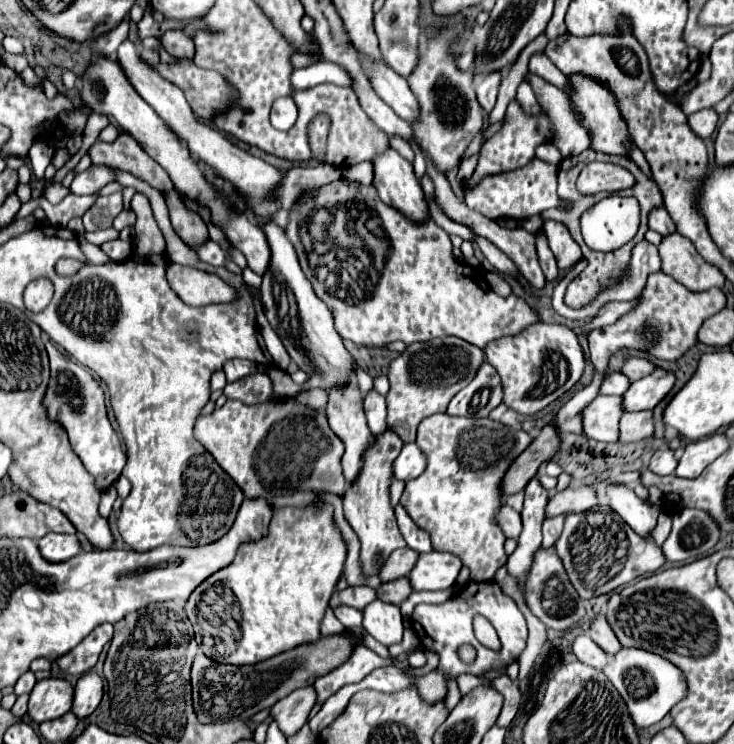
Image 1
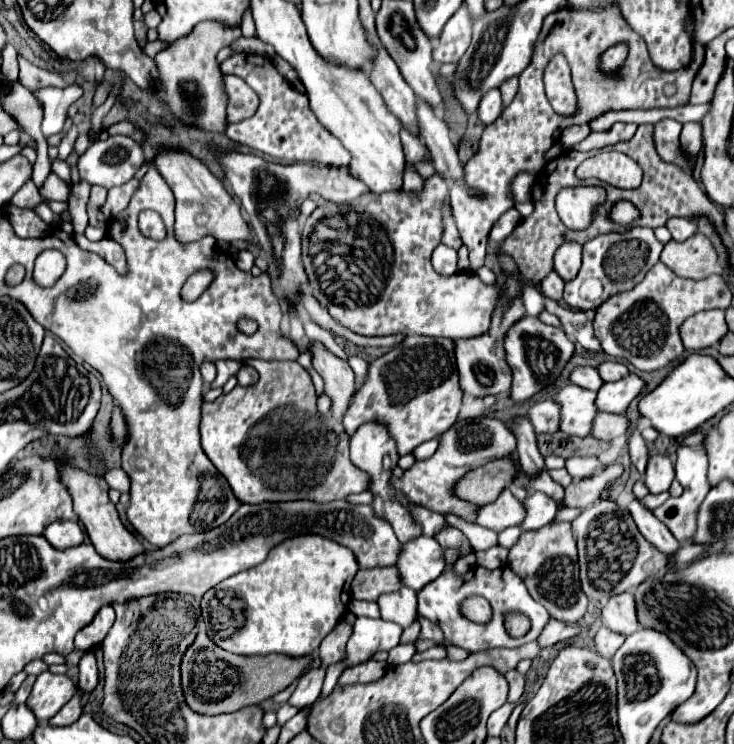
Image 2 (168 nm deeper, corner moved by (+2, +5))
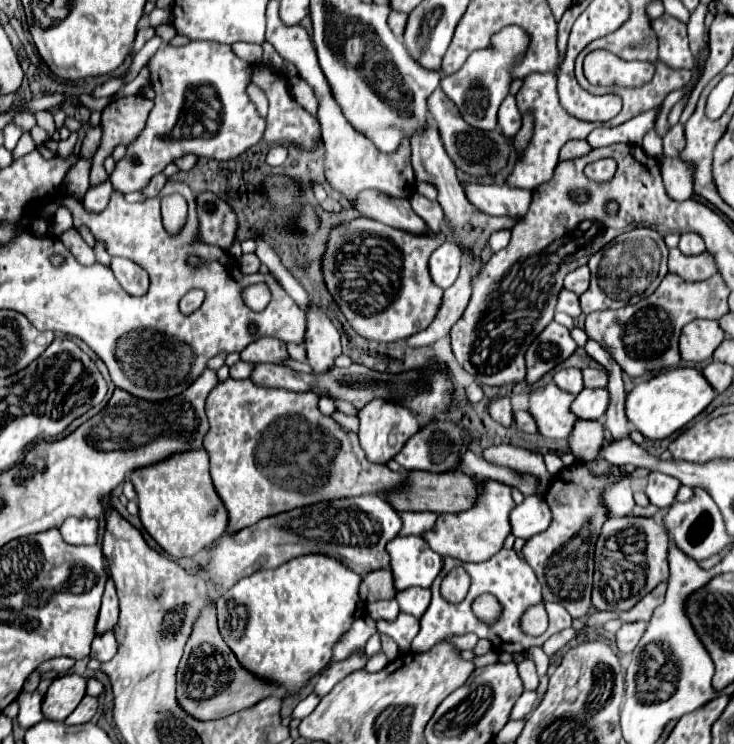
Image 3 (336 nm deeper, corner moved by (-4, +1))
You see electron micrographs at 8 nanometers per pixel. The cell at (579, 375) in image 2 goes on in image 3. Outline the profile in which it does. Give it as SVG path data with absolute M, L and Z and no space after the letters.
M577 368L557 370L555 376L553 376L553 382L555 382L561 390L565 390L565 392L569 392L569 394L575 394L575 392L583 390L583 380L581 380Z

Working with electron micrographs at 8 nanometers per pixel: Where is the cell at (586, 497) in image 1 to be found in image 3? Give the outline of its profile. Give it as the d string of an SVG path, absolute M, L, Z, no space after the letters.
M527 496L509 514L513 536L529 540L531 536L543 532L551 524L551 510L541 496Z

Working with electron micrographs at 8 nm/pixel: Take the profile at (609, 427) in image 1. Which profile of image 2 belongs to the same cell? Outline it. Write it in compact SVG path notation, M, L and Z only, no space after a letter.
M565 386L555 400L561 404L561 432L569 436L589 436L593 432L593 420L597 416L595 404L597 392L589 392L581 386Z

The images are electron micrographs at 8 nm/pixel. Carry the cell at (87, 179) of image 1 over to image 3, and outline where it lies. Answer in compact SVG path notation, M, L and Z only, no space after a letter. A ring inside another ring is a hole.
M195 40L189 42L187 46L171 46L171 44L161 44L161 48L149 58L147 68L151 72L151 86L155 90L155 106L149 114L147 126L141 132L141 136L127 146L127 154L123 160L117 162L113 174L111 174L111 184L115 190L121 192L137 192L143 190L149 180L163 172L167 164L175 162L177 158L183 158L185 154L197 154L203 158L211 160L229 160L237 158L251 146L255 146L265 132L265 118L259 116L255 104L247 96L247 86L251 84L251 64L241 60L239 56L233 54L231 46L219 44L213 40ZM199 86L211 86L217 94L217 100L221 104L221 110L213 110L209 104L203 100L197 100L201 104L191 104L189 96L199 88Z

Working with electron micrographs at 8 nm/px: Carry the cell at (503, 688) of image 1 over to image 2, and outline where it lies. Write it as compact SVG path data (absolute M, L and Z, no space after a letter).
M509 670L509 672L505 674L505 678L507 678L507 682L509 682L509 698L507 698L507 702L509 702L509 704L515 704L515 702L521 698L521 694L523 694L525 678L523 678L523 674L519 674L517 670Z

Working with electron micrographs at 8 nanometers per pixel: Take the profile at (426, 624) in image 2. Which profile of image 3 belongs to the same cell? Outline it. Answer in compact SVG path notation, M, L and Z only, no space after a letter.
M468 633L462 636L453 636L448 639L451 644L461 650L472 651L476 646L479 638L474 633Z

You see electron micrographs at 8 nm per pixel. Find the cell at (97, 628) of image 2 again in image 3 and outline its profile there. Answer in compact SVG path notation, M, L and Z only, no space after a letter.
M105 560L105 572L107 572L107 584L105 584L105 594L103 594L103 604L101 604L101 612L99 612L99 620L97 620L97 632L107 632L113 630L119 618L119 600L117 600L117 592L115 592L115 584Z

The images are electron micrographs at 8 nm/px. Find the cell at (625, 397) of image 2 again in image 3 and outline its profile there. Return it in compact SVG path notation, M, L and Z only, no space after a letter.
M583 388L571 402L571 412L581 420L597 420L609 406L609 392L605 388Z

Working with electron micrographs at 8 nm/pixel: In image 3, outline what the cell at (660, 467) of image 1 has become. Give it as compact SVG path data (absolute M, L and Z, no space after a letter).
M651 472L645 494L653 506L657 506L659 510L667 510L675 502L679 486L681 486L679 480L671 478L663 472Z

